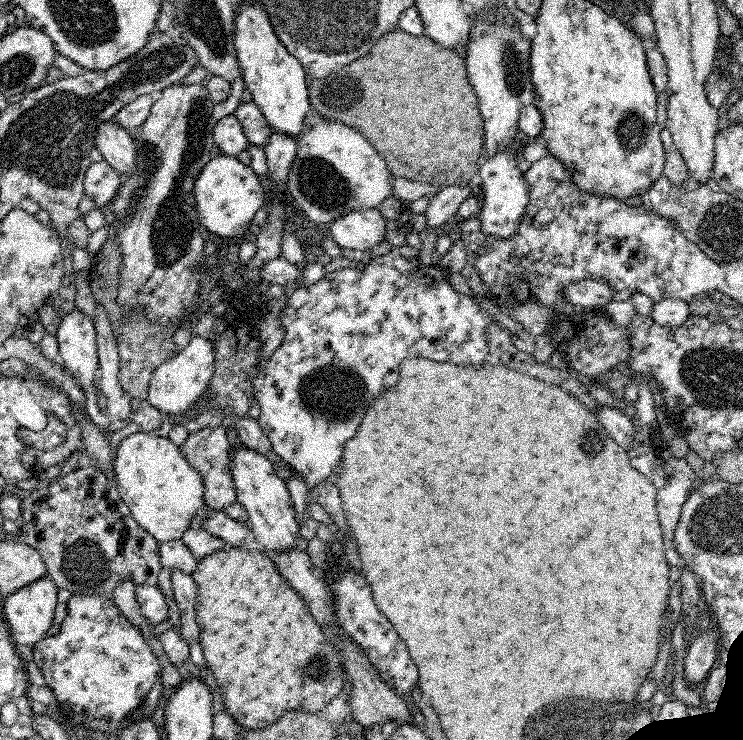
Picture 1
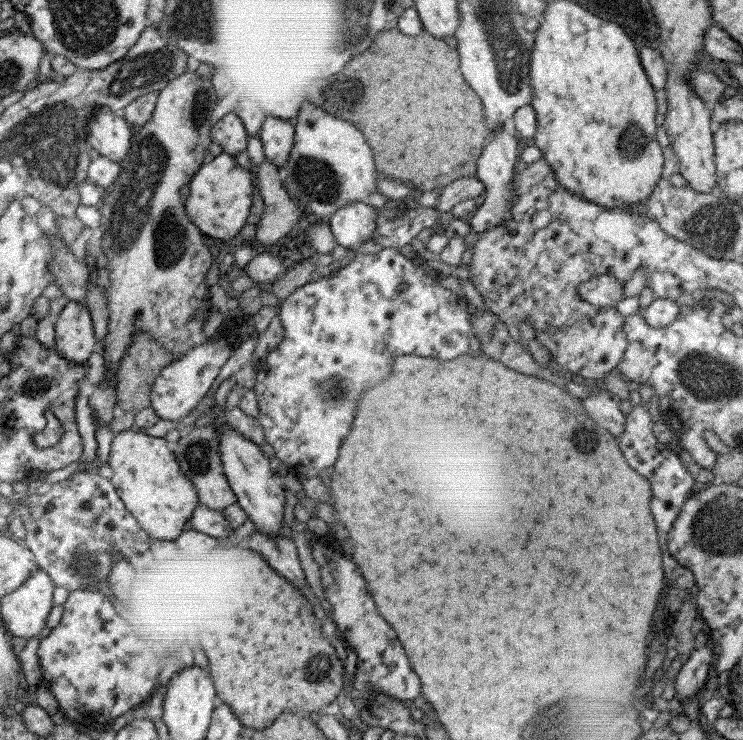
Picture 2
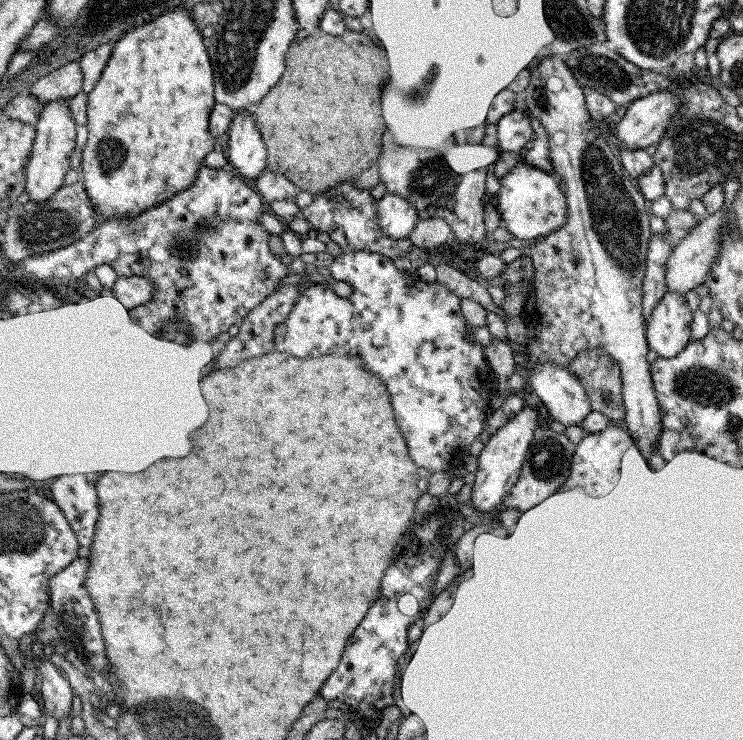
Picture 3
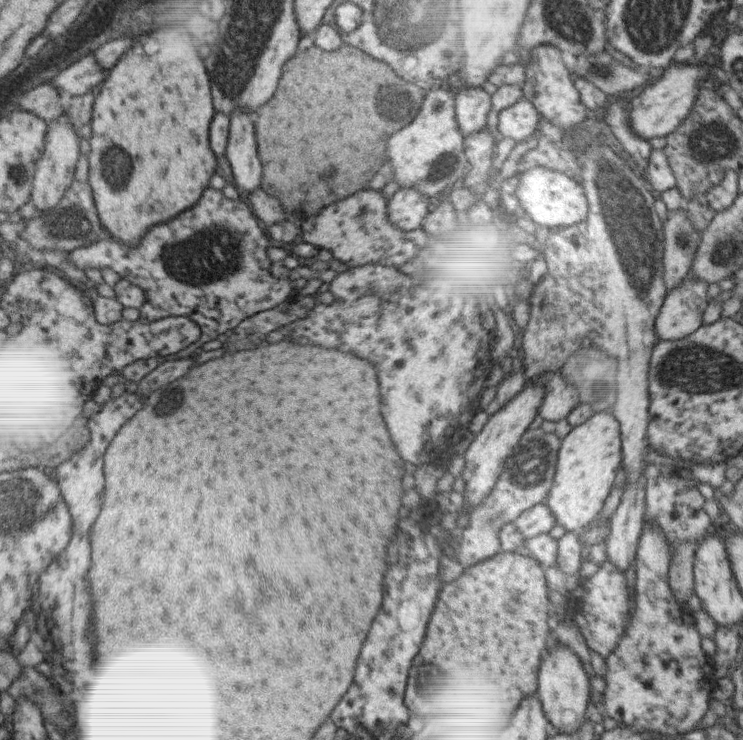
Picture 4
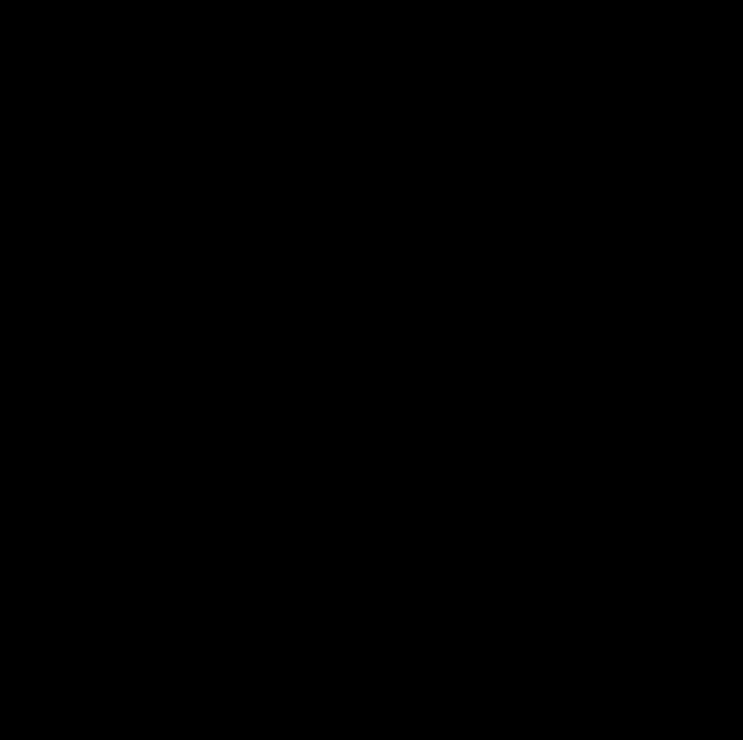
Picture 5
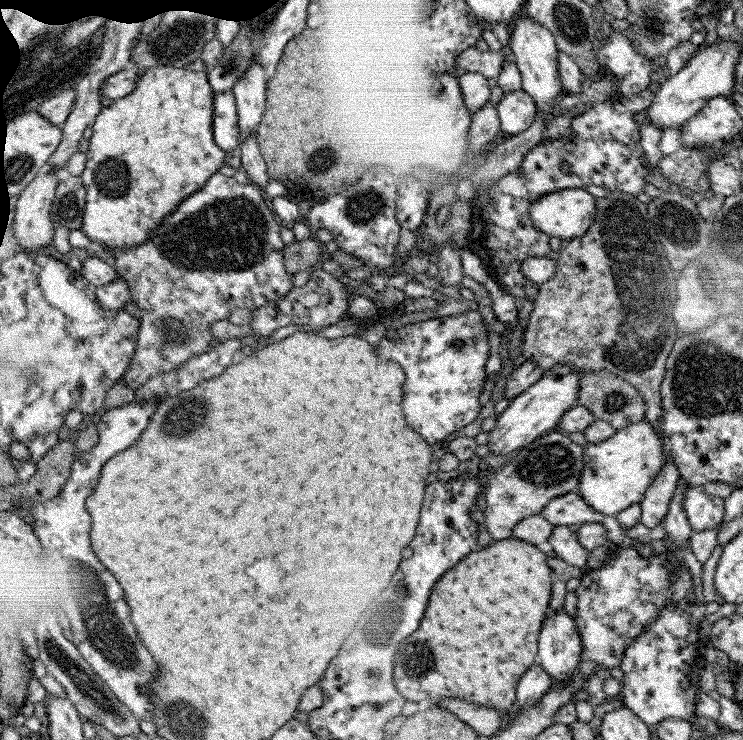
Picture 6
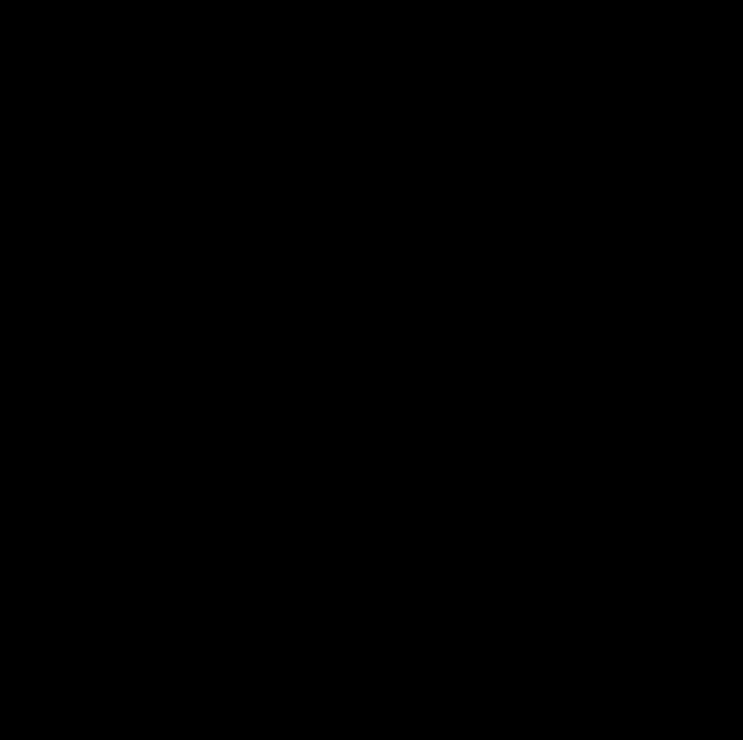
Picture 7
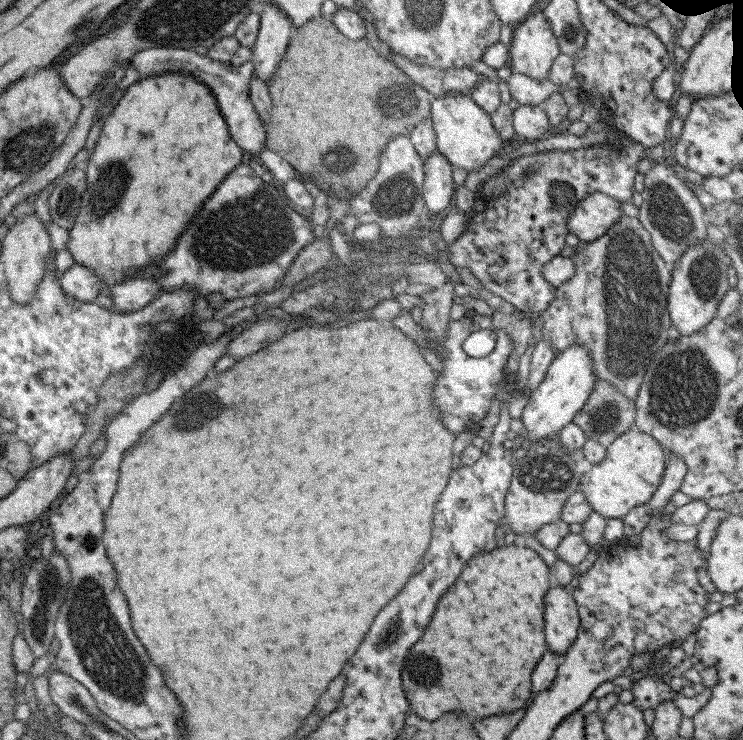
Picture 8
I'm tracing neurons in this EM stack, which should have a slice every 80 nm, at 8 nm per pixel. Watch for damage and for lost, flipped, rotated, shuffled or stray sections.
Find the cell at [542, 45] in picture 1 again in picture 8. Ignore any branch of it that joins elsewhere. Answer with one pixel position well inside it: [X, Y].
[161, 152]

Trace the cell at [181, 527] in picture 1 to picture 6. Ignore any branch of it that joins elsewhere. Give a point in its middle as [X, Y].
[618, 469]

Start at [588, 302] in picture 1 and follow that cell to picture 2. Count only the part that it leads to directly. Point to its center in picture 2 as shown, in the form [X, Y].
[605, 292]

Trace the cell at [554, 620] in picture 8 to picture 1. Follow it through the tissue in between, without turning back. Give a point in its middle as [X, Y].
[189, 721]

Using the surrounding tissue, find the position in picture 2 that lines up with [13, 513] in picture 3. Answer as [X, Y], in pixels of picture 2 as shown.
[729, 513]

